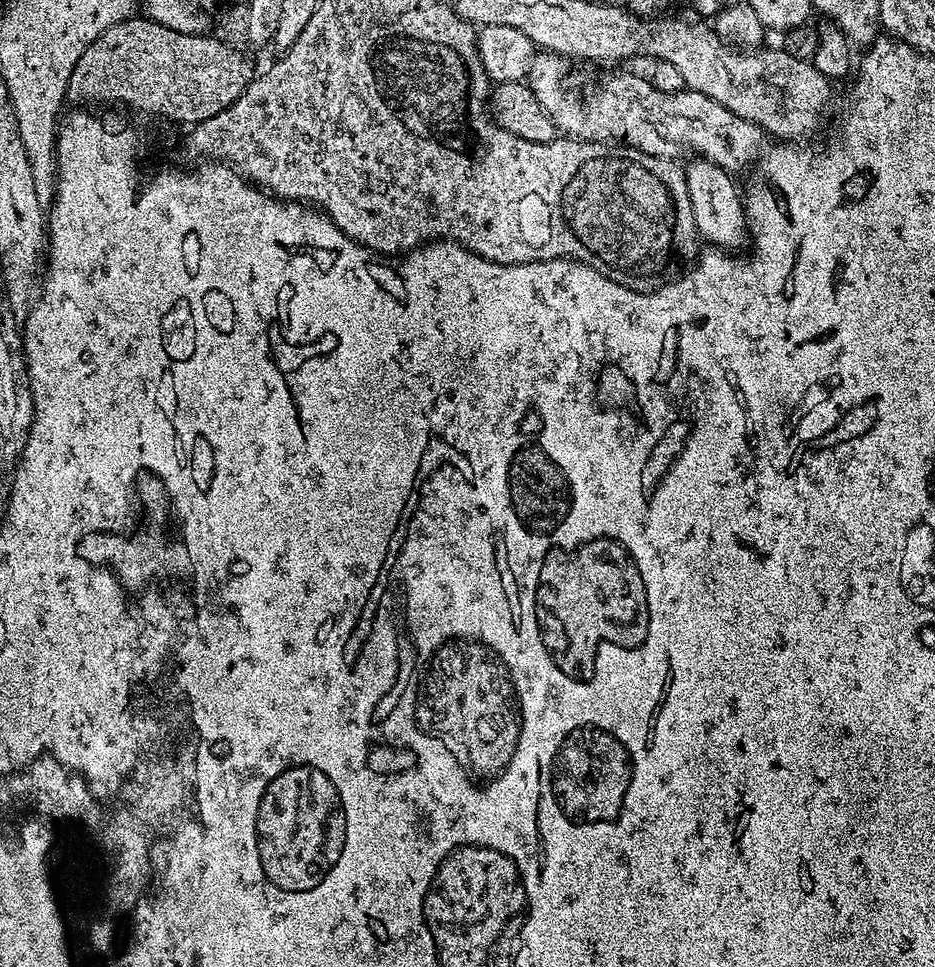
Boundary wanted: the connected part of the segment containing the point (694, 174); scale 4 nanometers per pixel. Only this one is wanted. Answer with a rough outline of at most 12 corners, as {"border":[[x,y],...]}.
{"border":[[683,165],[696,231],[736,250],[748,236],[733,173]]}

